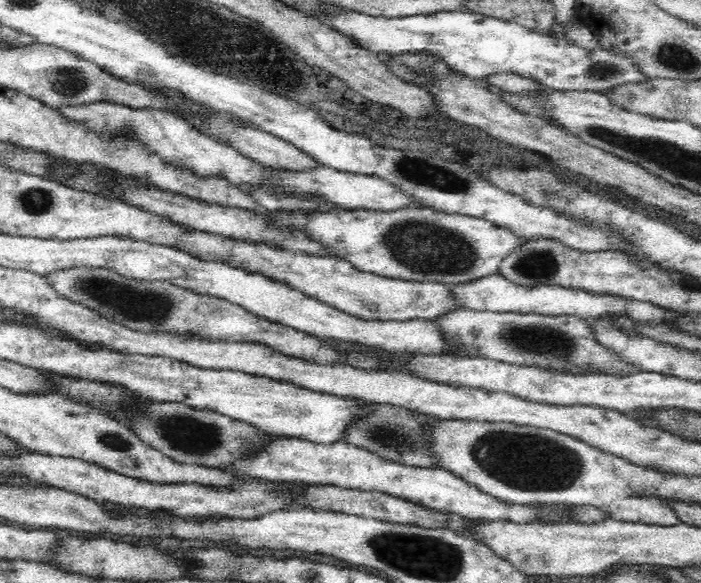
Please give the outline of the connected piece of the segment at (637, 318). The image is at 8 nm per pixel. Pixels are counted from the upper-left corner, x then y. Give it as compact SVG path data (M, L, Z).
M496 273L489 277L454 285L457 294L468 310L492 310L494 312L516 312L522 314L540 314L544 316L572 315L585 321L588 319L628 317L636 325L662 325L662 328L674 329L684 333L684 318L680 311L658 306L658 303L626 298L620 294L594 294L592 290L581 287L558 286L557 283L539 283L538 286L522 286L505 275Z

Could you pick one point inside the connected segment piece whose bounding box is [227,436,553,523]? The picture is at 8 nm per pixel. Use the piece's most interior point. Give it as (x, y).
(290, 460)

